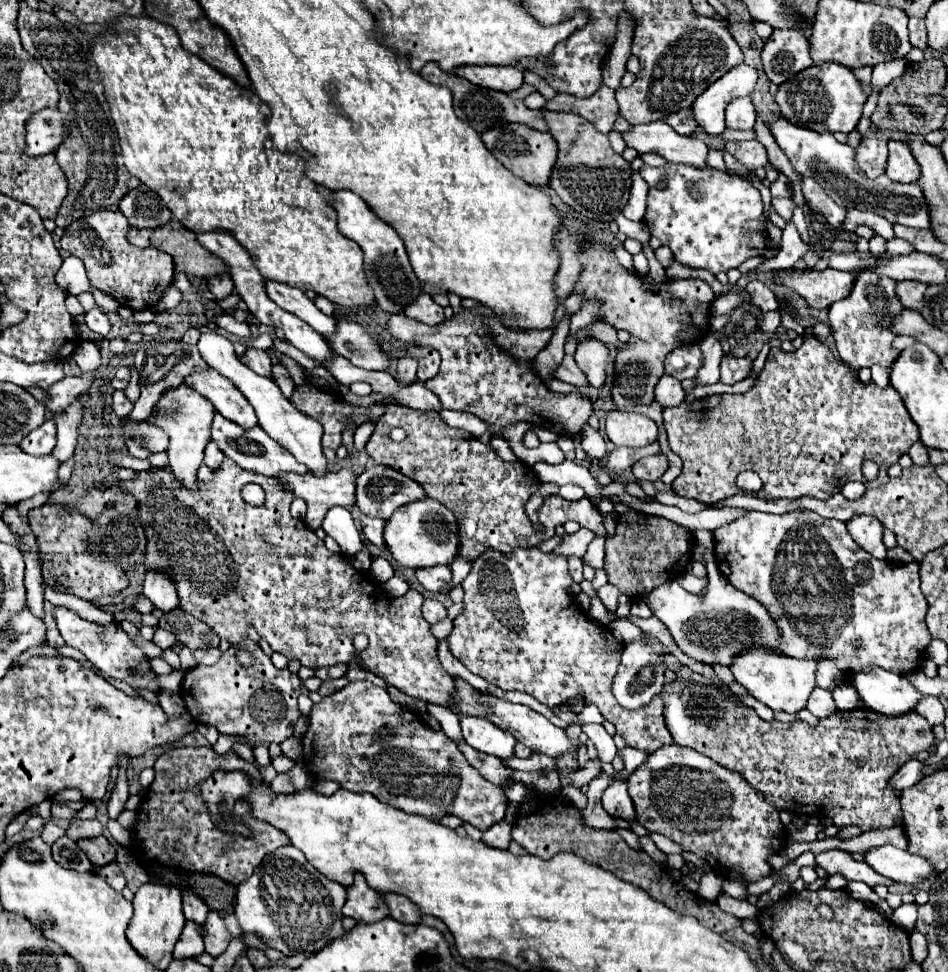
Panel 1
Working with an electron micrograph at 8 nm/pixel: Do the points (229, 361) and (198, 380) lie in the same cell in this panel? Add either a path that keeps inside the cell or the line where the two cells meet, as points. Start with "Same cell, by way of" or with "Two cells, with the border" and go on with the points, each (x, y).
Two cells, with the border (210, 369), (216, 370), (221, 376), (228, 378), (241, 391), (241, 394), (249, 400), (256, 412), (258, 425)

